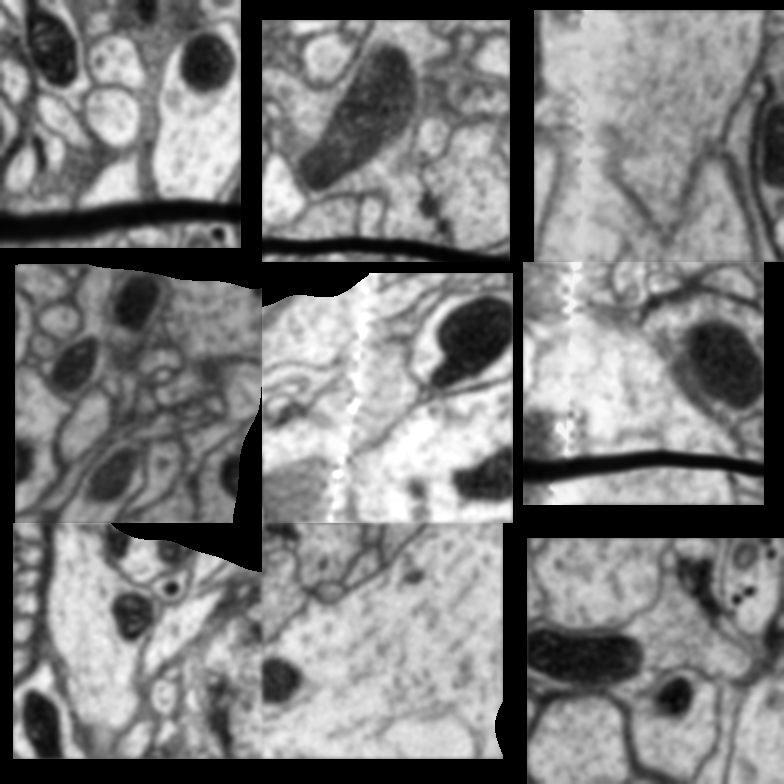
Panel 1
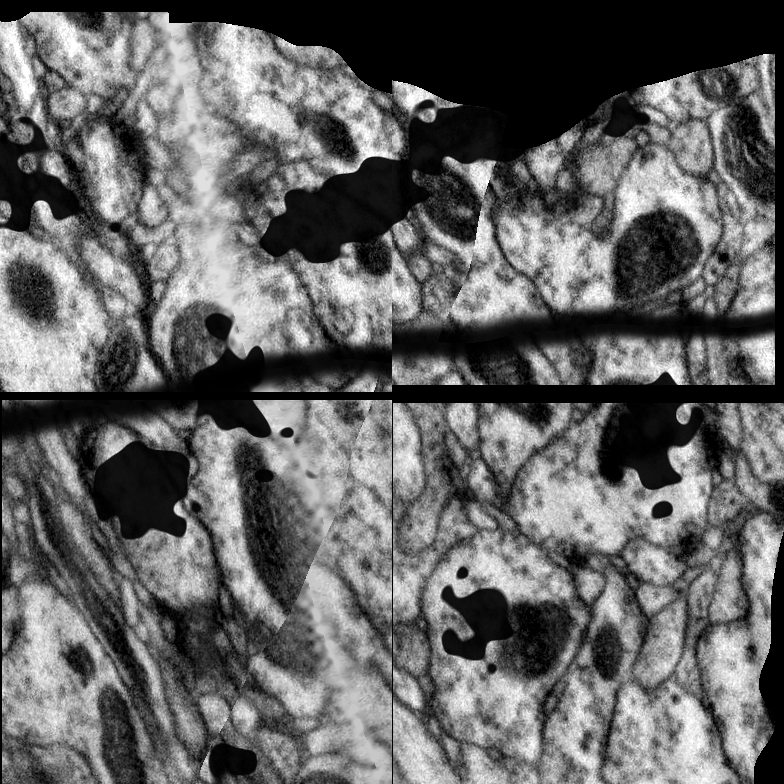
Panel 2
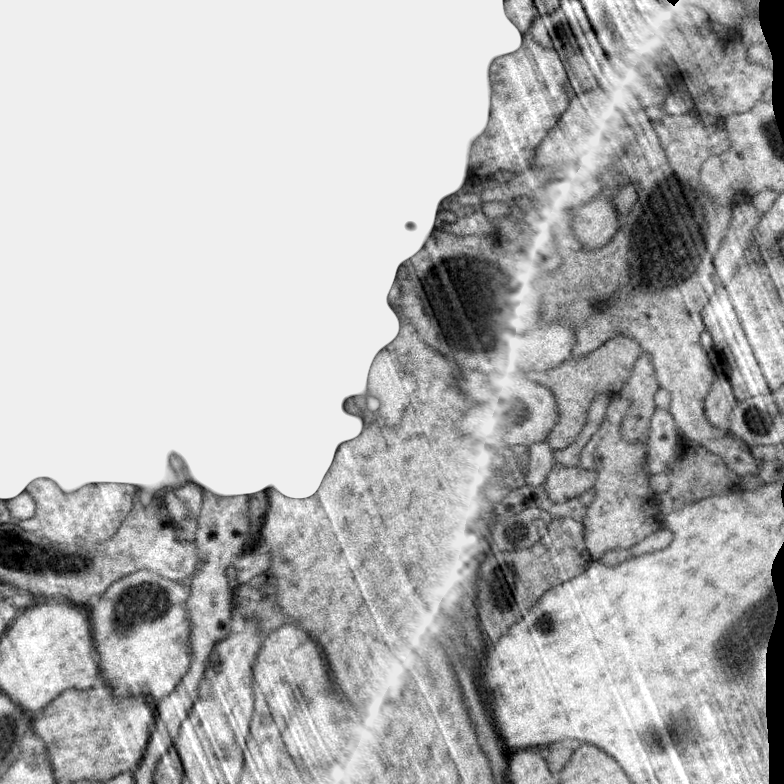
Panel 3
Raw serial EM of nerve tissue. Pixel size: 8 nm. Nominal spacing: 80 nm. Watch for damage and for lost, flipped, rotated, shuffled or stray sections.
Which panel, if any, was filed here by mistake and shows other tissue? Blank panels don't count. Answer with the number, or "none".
2

